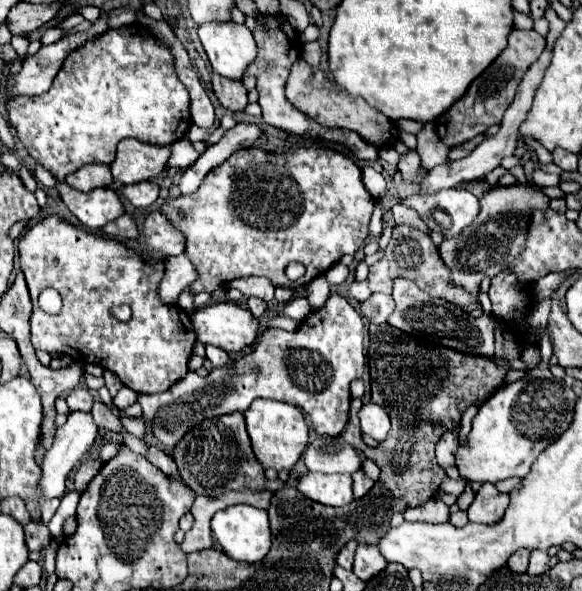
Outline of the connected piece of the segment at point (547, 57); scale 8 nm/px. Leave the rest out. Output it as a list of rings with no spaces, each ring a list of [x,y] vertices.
[[[545,46],[545,50],[541,52],[541,56],[539,56],[539,58],[529,66],[529,70],[525,72],[525,76],[523,76],[523,80],[521,80],[521,84],[519,84],[519,90],[517,90],[517,94],[515,94],[515,100],[511,102],[511,106],[507,108],[507,112],[505,112],[505,116],[503,116],[503,122],[501,122],[501,126],[499,126],[499,132],[497,132],[495,136],[483,140],[467,158],[461,158],[461,160],[455,160],[455,162],[447,162],[447,164],[439,164],[439,166],[435,166],[433,170],[429,170],[429,172],[423,176],[421,184],[419,184],[419,194],[435,194],[435,192],[439,192],[439,190],[455,188],[455,186],[459,186],[459,184],[463,184],[463,182],[477,180],[477,178],[489,174],[493,168],[497,168],[497,166],[501,164],[503,158],[507,158],[507,156],[511,156],[511,154],[515,152],[517,142],[519,142],[517,128],[519,128],[521,122],[527,118],[527,112],[529,112],[529,108],[531,108],[535,90],[539,88],[539,84],[541,84],[541,80],[543,80],[543,74],[545,74],[545,70],[547,70],[547,66],[549,66],[549,62],[551,62],[551,50]]]

